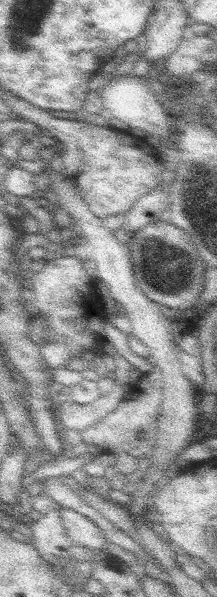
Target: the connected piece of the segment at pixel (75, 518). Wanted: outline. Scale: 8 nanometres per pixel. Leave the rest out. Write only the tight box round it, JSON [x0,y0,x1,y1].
[60,507,107,551]

